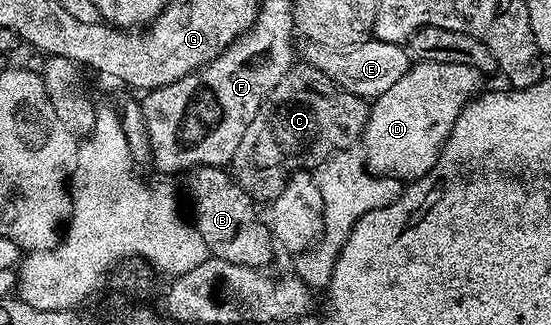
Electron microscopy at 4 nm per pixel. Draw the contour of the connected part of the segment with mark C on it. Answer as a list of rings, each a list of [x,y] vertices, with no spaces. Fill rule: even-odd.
[[[294,64],[275,84],[269,99],[251,120],[251,128],[243,132],[231,163],[233,179],[258,203],[272,203],[295,172],[316,171],[332,154],[353,150],[365,130],[369,107],[366,99],[340,90],[313,66]]]

